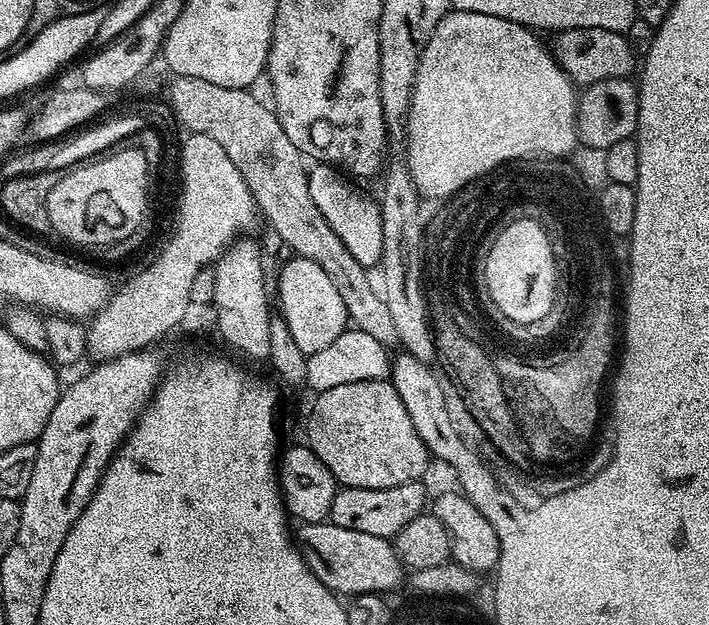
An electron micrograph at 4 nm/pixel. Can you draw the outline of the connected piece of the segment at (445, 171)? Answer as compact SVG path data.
M447 12L438 22L434 34L430 34L430 42L426 42L426 50L422 50L422 58L418 62L418 74L412 87L410 110L406 121L406 159L408 169L414 178L417 189L425 197L444 196L451 198L460 189L469 184L469 177L484 172L496 164L496 160L504 160L511 156L536 158L568 158L575 148L578 148L578 125L576 123L576 106L578 103L578 88L552 57L552 49L547 43L539 40L541 37L535 31L518 22L510 22L506 18L498 18L494 14L474 14L473 12Z

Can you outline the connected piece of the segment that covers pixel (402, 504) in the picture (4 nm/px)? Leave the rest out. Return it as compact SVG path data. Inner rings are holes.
M415 480L414 482L402 482L402 486L390 486L378 490L341 487L334 498L331 523L343 526L346 530L359 530L362 534L374 534L383 540L394 538L400 533L402 526L414 522L414 518L418 518L425 511L430 495L428 496L424 486L426 486L424 480Z

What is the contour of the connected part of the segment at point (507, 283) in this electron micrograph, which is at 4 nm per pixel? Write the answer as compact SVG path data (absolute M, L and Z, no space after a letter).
M536 220L511 222L494 238L485 258L486 286L507 318L520 323L532 323L550 312L555 300L557 271L554 250L546 230Z

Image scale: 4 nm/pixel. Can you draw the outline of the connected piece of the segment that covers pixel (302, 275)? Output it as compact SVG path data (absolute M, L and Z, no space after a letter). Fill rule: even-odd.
M297 255L283 267L280 277L274 280L274 300L280 303L278 315L285 320L304 355L313 356L318 350L330 346L330 342L349 327L348 311L342 302L342 294L338 294L338 286L334 286L330 274L326 274L318 262Z

